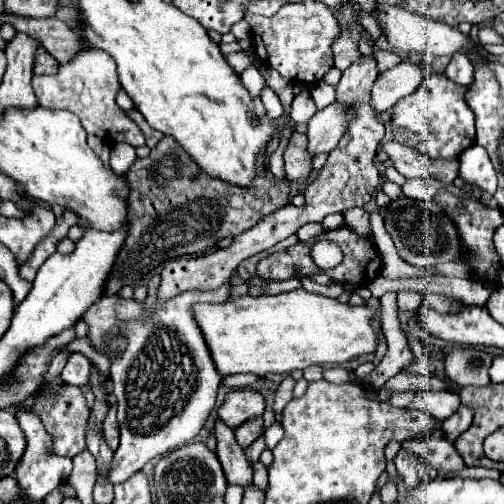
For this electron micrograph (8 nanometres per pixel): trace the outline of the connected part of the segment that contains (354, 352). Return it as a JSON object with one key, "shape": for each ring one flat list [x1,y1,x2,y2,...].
{"shape":[[295,289,279,295,239,297,237,301,229,299,225,303,197,303,193,311,221,375,251,373,257,377,265,377,269,373,289,375,291,371,305,369,309,365,343,365,363,355,375,353,379,343,379,329,373,323,375,309,371,309,367,303,339,303,339,299,309,293,305,289]]}

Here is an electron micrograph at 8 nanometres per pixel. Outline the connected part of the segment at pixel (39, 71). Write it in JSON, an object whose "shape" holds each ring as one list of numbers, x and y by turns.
{"shape":[[37,47,35,63,33,63,33,73,35,75,47,75,47,73,55,73,57,67,59,67,59,63,43,47]]}

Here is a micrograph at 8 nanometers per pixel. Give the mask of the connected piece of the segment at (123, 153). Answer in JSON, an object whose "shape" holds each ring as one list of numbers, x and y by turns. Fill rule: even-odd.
{"shape":[[115,143,111,147,111,169,117,173,117,175,125,175,127,169,131,167,131,161,135,161,137,155,135,155,135,149,127,143]]}

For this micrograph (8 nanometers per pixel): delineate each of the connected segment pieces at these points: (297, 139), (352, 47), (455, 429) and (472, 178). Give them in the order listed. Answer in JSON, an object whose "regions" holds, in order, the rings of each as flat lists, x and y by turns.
{"regions":[[[293,133,289,145,285,149,285,173,293,183,307,183,313,167,311,153,307,151,307,137,301,133]],[[343,5,343,7,339,7,339,11,341,13,337,15,337,19,339,19,339,25,343,31,333,45,333,55,335,55,335,67,345,71,357,57,361,57,357,43,363,33,363,27,353,21,353,15,359,13,359,9,355,9,355,5]],[[461,405,457,409,457,413,453,413,449,419,445,419,441,423,441,433,443,433,445,439,455,441,469,425,471,425,471,409,467,409,465,405]],[[473,145,471,149,463,151,459,157,461,169,459,169,459,177,479,185,485,193,493,195,495,187,497,187,497,177,495,177,495,169,487,157,487,151,479,145]]]}

